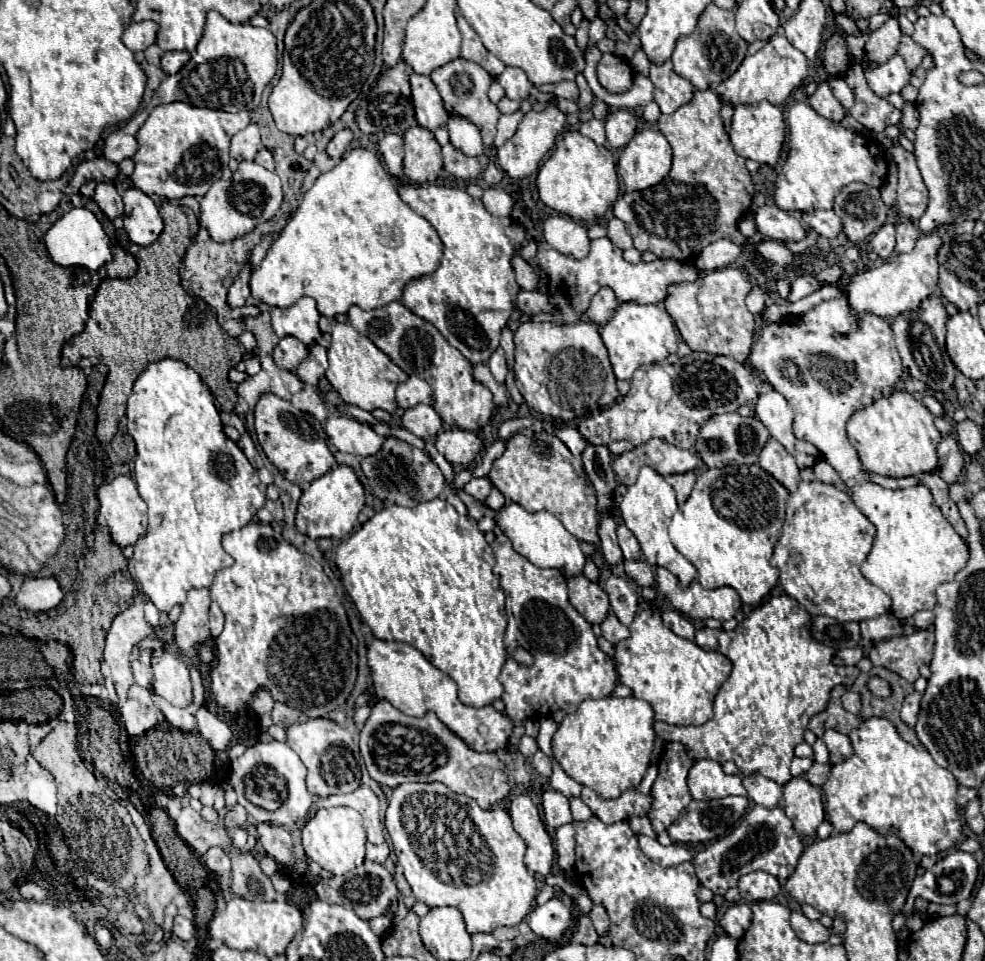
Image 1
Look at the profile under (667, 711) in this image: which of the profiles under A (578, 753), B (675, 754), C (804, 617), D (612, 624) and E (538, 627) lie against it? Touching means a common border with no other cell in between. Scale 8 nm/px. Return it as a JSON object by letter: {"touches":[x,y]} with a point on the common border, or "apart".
{"A":{"touches":[648,703]},"B":"apart","C":{"touches":[715,695]},"D":{"touches":[624,638]},"E":{"touches":[615,669]}}

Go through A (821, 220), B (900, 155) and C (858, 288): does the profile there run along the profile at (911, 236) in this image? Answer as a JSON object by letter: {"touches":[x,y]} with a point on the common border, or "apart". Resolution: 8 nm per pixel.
{"A":"apart","B":{"touches":[909,218]},"C":{"touches":[912,248]}}

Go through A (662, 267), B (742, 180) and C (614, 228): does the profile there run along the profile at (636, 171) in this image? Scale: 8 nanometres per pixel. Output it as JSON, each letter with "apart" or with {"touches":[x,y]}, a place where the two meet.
{"A":"apart","B":{"touches":[670,166]},"C":"apart"}

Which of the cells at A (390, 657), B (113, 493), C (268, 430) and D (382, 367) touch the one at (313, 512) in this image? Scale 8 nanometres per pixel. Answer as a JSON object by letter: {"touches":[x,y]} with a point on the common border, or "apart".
{"A":"apart","B":"apart","C":{"touches":[322,474]},"D":"apart"}

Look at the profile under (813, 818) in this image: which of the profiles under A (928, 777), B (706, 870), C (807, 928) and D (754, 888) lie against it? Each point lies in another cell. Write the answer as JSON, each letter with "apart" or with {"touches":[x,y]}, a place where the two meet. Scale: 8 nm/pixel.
{"A":{"touches":[823,802]},"B":{"touches":[791,823]},"C":"apart","D":"apart"}

